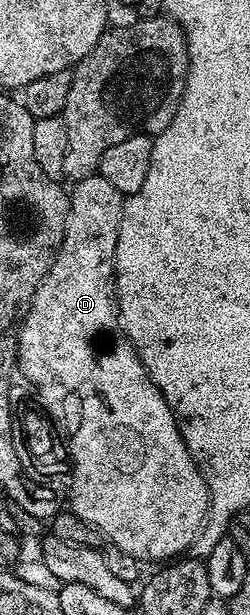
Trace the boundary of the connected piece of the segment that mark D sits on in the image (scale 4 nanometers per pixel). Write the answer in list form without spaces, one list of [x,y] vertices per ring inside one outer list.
[[[100,175],[82,177],[74,185],[77,186],[69,193],[69,214],[65,224],[65,238],[61,246],[57,248],[47,275],[41,280],[40,287],[35,291],[25,320],[21,322],[21,331],[17,334],[17,367],[20,376],[25,376],[29,380],[30,387],[37,392],[38,399],[36,398],[36,400],[39,402],[40,408],[53,420],[53,425],[69,449],[71,490],[73,489],[72,513],[79,515],[79,519],[83,519],[100,533],[104,533],[110,545],[119,547],[119,551],[131,555],[136,561],[148,563],[148,561],[162,560],[161,562],[164,562],[166,559],[173,559],[184,554],[192,546],[193,540],[197,538],[197,532],[204,525],[211,508],[211,494],[205,486],[203,475],[197,470],[197,464],[193,462],[193,456],[190,455],[189,449],[185,445],[185,440],[179,431],[177,420],[167,399],[163,399],[159,387],[150,379],[139,355],[133,350],[133,345],[121,327],[119,314],[115,308],[113,260],[119,239],[119,223],[121,222],[121,212],[125,206],[125,197],[112,183],[107,183],[107,179],[103,179]]]

